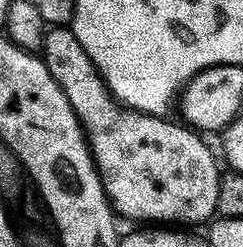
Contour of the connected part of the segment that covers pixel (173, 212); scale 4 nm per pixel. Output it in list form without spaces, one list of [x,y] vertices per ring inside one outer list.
[[[52,26],[45,31],[42,59],[54,82],[62,86],[62,94],[70,98],[70,106],[80,119],[92,161],[117,217],[153,220],[156,226],[204,226],[217,215],[221,161],[218,156],[216,161],[201,133],[175,119],[150,116],[124,107],[109,92],[71,27]]]

